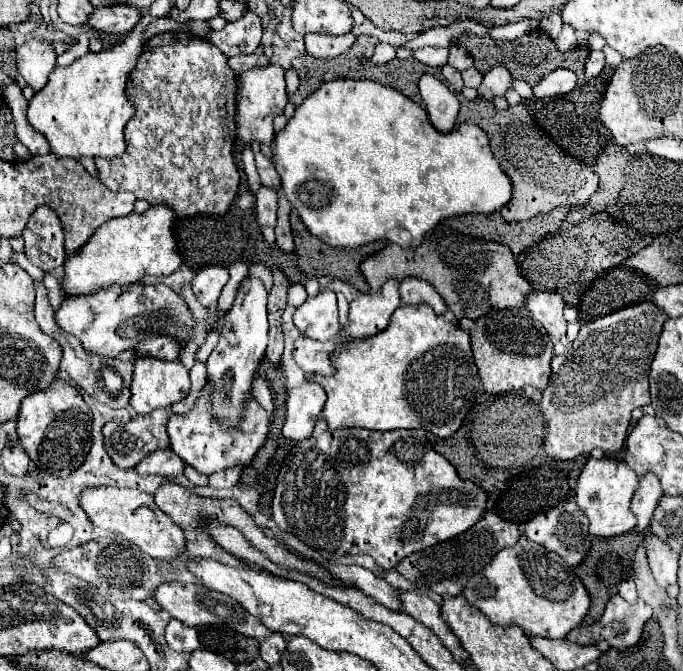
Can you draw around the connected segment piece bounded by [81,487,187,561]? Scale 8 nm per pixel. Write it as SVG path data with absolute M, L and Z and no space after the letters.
M97 487L87 489L81 495L81 507L93 521L93 525L107 529L111 533L119 533L131 543L135 543L143 553L151 555L153 559L163 561L175 561L177 557L187 553L185 547L185 535L171 517L167 517L159 507L155 507L153 495L147 495L137 489L119 489L119 487Z

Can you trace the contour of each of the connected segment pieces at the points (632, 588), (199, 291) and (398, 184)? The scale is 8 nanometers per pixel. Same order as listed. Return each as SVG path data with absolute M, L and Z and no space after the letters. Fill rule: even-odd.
M631 579L623 581L623 583L619 585L619 595L621 595L625 601L635 603L635 601L637 601L637 588L635 583L631 581Z
M205 267L197 271L193 279L193 291L203 307L215 307L221 289L229 281L229 271L225 267Z
M337 79L337 81L323 83L315 93L311 93L305 99L305 103L295 109L295 115L289 119L287 127L277 133L273 163L281 177L283 193L287 191L287 199L299 211L299 217L301 217L303 225L307 227L307 231L331 247L361 247L361 245L367 245L369 241L377 241L377 239L395 243L399 247L417 247L421 243L423 235L429 229L433 229L443 217L465 215L465 213L493 213L493 211L501 209L511 199L509 177L503 173L497 159L493 157L493 153L489 149L489 141L481 128L471 125L471 123L463 123L463 127L457 127L451 133L439 133L429 123L427 111L421 105L417 105L415 101L411 101L409 97L401 95L399 91L395 91L391 87L385 87L377 81L367 81L367 79L363 79L363 81Z

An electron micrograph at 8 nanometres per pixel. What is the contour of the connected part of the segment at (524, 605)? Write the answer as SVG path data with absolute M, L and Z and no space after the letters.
M525 535L513 547L499 551L483 571L475 573L461 595L493 625L519 625L527 637L547 639L565 639L581 623L591 603L571 567L559 555L527 541Z

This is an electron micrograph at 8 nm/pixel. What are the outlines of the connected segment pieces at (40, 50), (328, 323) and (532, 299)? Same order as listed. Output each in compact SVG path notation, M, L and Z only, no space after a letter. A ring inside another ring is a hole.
M27 39L17 49L17 69L23 75L25 83L35 93L39 93L49 81L49 73L55 69L55 53L49 41Z
M321 291L317 297L309 297L293 315L297 329L315 341L327 341L339 335L337 297L333 291Z
M535 291L525 295L525 307L529 309L531 317L537 319L549 333L549 337L559 339L565 335L565 317L563 309L565 303L559 293L549 293L549 291Z

